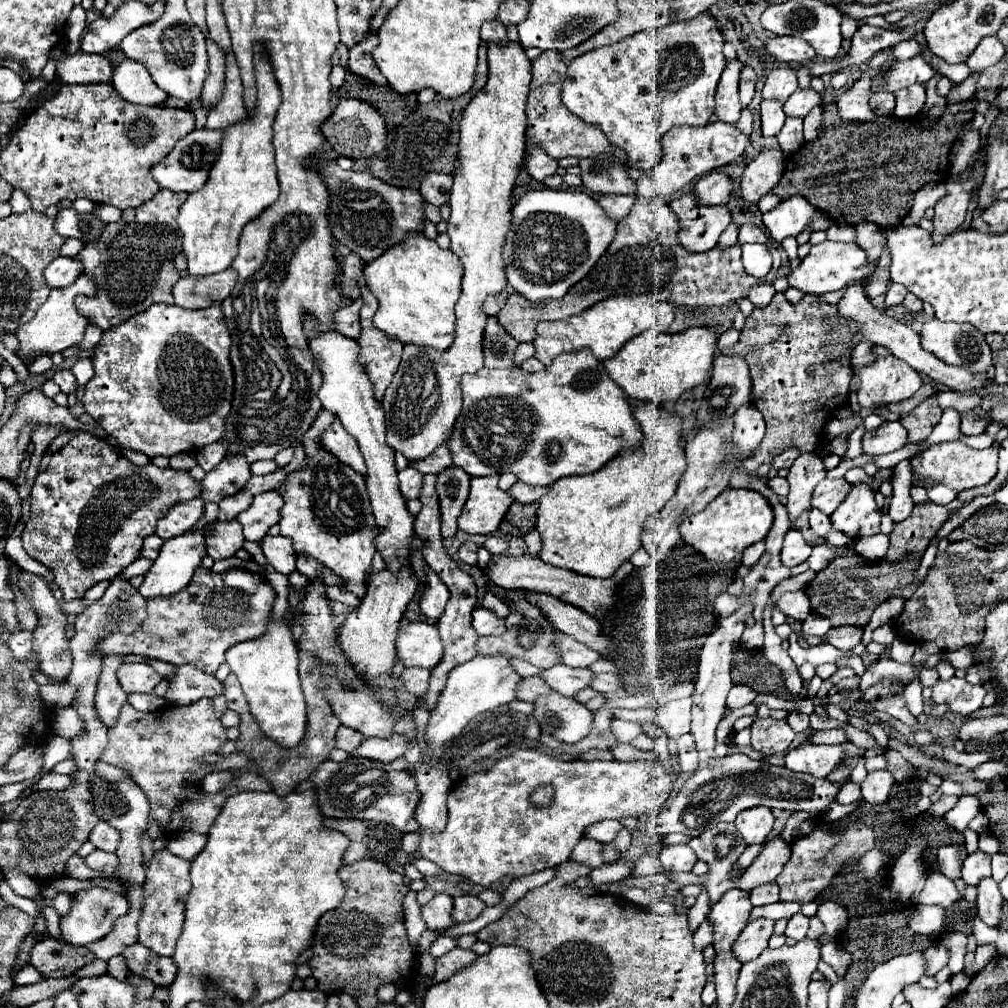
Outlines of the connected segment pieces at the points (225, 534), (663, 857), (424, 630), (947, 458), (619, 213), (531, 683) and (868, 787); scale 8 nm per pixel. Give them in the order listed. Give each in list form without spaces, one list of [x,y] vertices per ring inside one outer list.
[[[236,519],[234,521],[214,521],[210,525],[212,525],[212,531],[208,533],[208,537],[204,537],[208,555],[214,561],[232,557],[244,543],[242,525],[238,525]]]
[[[664,845],[660,849],[660,863],[664,871],[690,871],[696,859],[696,853],[688,845]]]
[[[422,621],[400,625],[398,637],[396,637],[396,655],[398,655],[398,661],[404,667],[418,665],[418,667],[432,669],[442,659],[442,641],[440,641],[440,635],[438,635],[438,627],[422,623]]]
[[[946,441],[942,445],[936,445],[936,449],[926,449],[926,453],[916,455],[910,459],[910,471],[916,479],[934,479],[936,483],[942,483],[950,489],[964,491],[978,485],[986,485],[996,475],[998,463],[998,449],[970,449],[964,441]]]
[[[604,195],[602,199],[598,199],[598,203],[602,205],[602,209],[610,219],[620,223],[630,213],[634,199],[636,199],[634,195]]]
[[[524,677],[522,681],[518,681],[518,699],[534,703],[538,695],[548,693],[550,687],[540,679],[540,677]]]
[[[872,771],[862,783],[862,799],[868,803],[886,803],[894,777],[890,771]]]

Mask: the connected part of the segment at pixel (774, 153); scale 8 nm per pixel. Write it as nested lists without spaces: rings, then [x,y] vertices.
[[[780,149],[760,151],[744,169],[740,179],[742,197],[750,203],[758,203],[782,177],[786,155]]]

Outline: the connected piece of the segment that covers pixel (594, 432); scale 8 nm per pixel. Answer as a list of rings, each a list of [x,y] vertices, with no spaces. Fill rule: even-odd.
[[[586,347],[574,353],[558,355],[550,367],[538,373],[528,373],[520,367],[484,369],[476,375],[466,373],[462,375],[462,397],[462,413],[454,423],[446,445],[454,459],[454,465],[462,467],[472,477],[510,471],[518,477],[518,481],[526,485],[548,487],[566,475],[594,473],[604,467],[608,459],[616,457],[624,449],[638,447],[642,441],[642,431],[632,415],[626,393],[608,377],[602,361],[598,361]],[[526,419],[534,421],[532,431],[524,431]],[[508,435],[514,441],[512,449],[504,447]]]

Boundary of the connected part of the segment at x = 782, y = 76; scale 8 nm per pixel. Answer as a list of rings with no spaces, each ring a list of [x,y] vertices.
[[[778,67],[772,69],[766,77],[766,83],[762,87],[762,99],[776,99],[780,103],[786,103],[786,99],[798,89],[796,73],[790,67]]]

